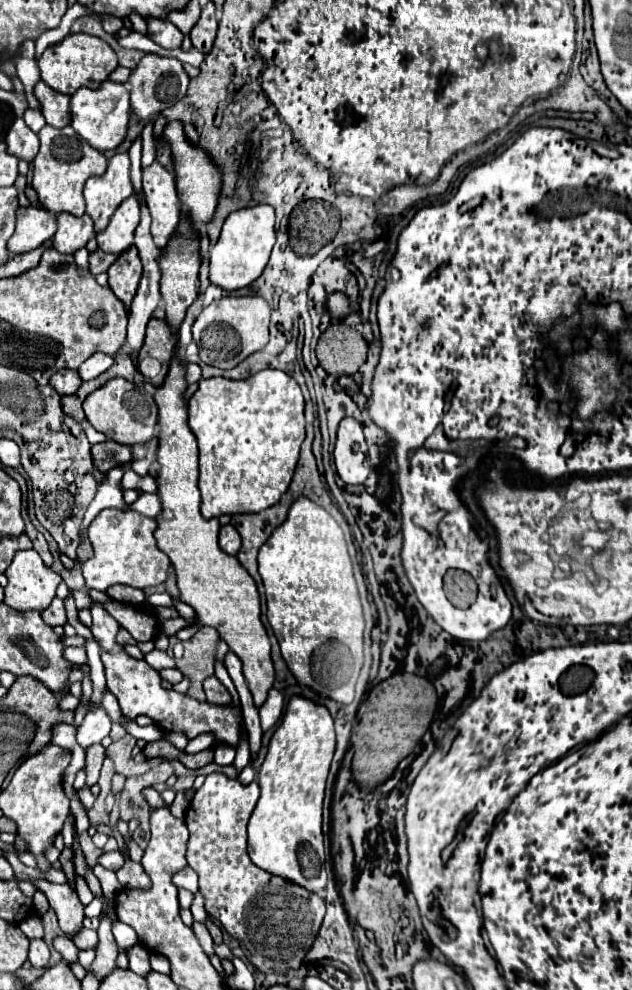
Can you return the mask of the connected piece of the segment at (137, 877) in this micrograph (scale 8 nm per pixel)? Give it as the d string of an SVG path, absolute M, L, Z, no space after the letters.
M130 859L125 860L123 868L117 872L117 880L125 889L149 889L151 880L140 863Z

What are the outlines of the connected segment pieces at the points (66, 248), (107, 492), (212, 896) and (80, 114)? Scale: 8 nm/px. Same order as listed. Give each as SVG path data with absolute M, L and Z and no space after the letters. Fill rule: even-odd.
M61 212L57 216L57 234L53 236L53 248L63 254L73 254L75 250L83 248L93 236L93 220L87 214L73 216Z
M113 468L109 470L107 474L107 482L99 486L91 506L87 508L85 512L85 518L83 518L83 524L79 528L79 532L83 534L85 528L91 524L91 520L103 510L103 508L117 508L117 510L127 510L127 504L123 502L123 490L119 488L119 482L121 482L121 476L123 476L123 468Z
M211 772L205 778L205 784L195 792L187 808L185 824L191 832L187 862L199 874L199 892L205 898L207 914L211 918L217 918L221 926L241 942L241 946L249 952L247 958L261 972L285 974L291 968L299 968L305 954L311 950L317 938L317 930L321 928L321 922L325 918L327 902L325 898L321 898L321 894L313 894L303 886L285 882L285 878L277 878L275 874L269 874L259 866L253 866L247 852L247 824L249 824L249 814L253 814L257 806L257 798L259 798L259 784L255 780L251 784L241 784L237 778L229 778L223 772ZM273 894L281 894L281 898L289 898L289 902L293 902L293 906L285 906L285 914L277 914L277 918L261 910L261 902L265 902L265 898L273 898Z
M105 80L97 90L79 88L71 96L71 126L99 152L115 150L123 142L127 122L129 122L129 90L119 82Z

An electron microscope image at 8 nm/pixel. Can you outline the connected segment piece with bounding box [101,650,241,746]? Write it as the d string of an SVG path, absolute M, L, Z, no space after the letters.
M123 650L101 652L101 660L107 674L107 690L113 692L119 700L121 712L127 718L137 718L145 714L153 718L167 732L185 732L189 738L195 738L201 732L215 732L217 742L225 742L235 746L239 742L239 724L241 710L233 706L213 706L207 702L197 702L187 694L177 694L175 690L165 690L161 686L161 676L155 668L151 668L145 660L135 660Z

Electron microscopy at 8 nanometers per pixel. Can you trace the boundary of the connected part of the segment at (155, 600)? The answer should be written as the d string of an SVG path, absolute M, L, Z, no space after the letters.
M166 592L152 594L149 598L147 598L147 602L155 607L160 607L160 606L172 607L172 606L174 606L173 599Z

